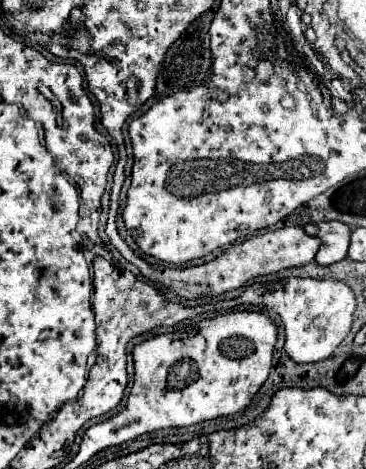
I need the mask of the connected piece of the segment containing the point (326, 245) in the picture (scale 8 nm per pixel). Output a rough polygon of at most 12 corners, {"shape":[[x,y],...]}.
{"shape":[[318,222],[316,264],[330,266],[348,254],[350,228]]}

